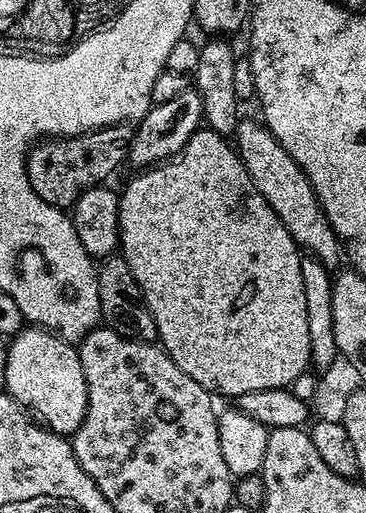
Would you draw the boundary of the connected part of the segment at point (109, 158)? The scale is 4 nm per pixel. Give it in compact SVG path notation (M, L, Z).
M121 124L119 126L110 126L99 130L91 131L87 134L73 134L71 136L60 136L55 140L45 141L37 145L31 151L28 159L28 184L31 190L42 200L51 206L68 208L75 204L80 195L92 187L99 187L107 183L107 178L119 168L125 165L128 157L128 149L132 146L132 136L134 130L131 125Z

